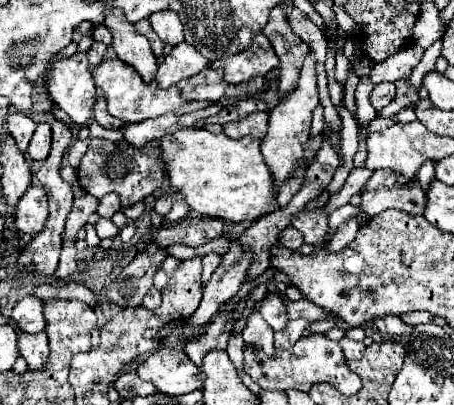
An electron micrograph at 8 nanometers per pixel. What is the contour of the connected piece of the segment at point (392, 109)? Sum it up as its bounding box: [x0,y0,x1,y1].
[377,77,419,118]

